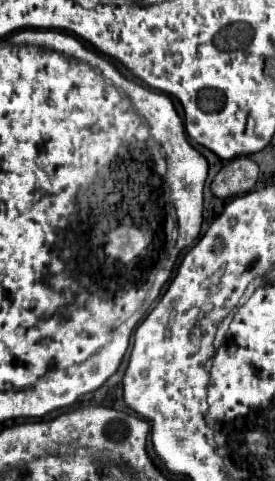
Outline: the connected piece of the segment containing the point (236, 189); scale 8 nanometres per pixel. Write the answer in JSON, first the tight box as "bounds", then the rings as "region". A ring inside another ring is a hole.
{"bounds":[212,157,258,199],"region":[[[236,157],[224,165],[212,181],[212,193],[218,199],[236,197],[248,193],[258,179],[258,165],[248,157]]]}

